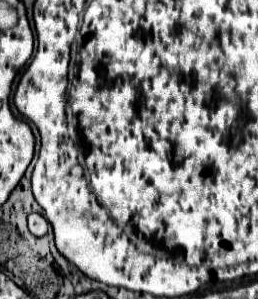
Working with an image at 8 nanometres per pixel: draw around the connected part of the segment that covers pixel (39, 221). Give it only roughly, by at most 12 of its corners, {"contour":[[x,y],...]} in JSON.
{"contour":[[40,213],[28,215],[30,233],[44,237],[50,223]]}

